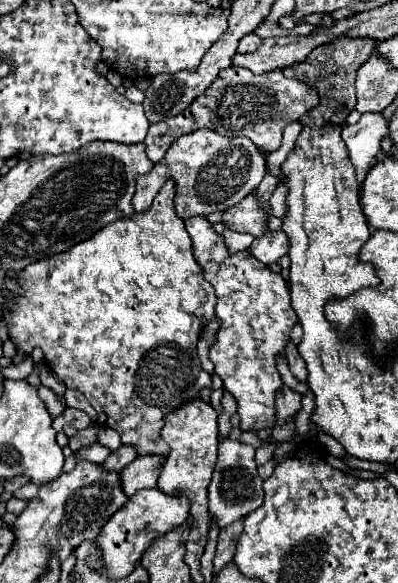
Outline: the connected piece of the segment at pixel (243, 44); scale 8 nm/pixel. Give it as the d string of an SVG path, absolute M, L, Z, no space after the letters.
M249 33L249 35L245 35L245 37L239 41L237 53L251 53L251 51L255 51L255 47L259 47L259 43L261 43L261 39L259 39L257 35Z

